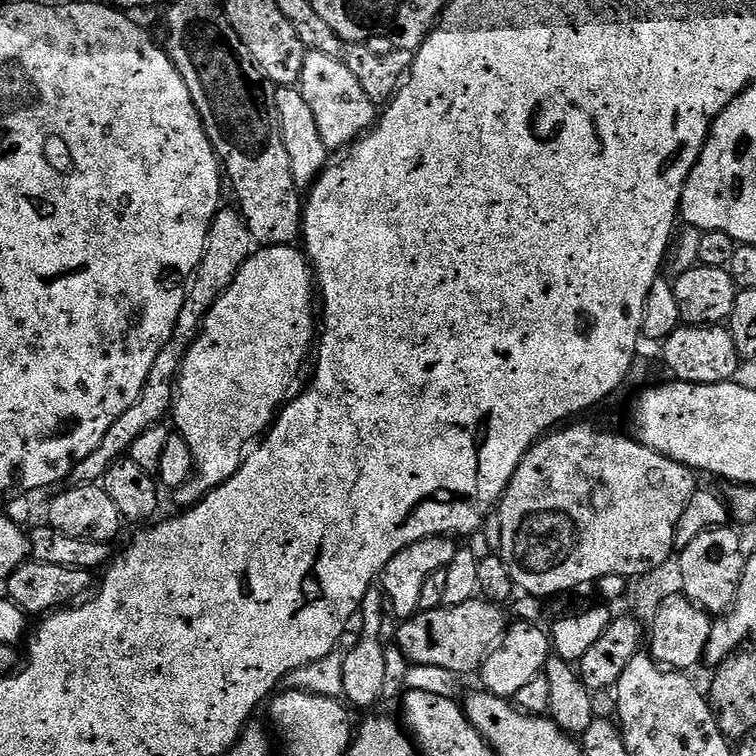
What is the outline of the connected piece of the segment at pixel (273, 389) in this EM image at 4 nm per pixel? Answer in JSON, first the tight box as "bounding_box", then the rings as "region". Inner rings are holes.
{"bounding_box":[170,244,318,509],"region":[[[286,244],[253,251],[242,270],[238,270],[232,285],[208,311],[200,335],[188,349],[174,384],[170,420],[186,446],[190,446],[194,471],[182,487],[171,493],[172,504],[176,507],[173,509],[193,508],[196,501],[222,486],[222,482],[229,480],[243,466],[250,445],[267,433],[280,409],[293,395],[292,387],[308,355],[309,360],[313,355],[317,340],[318,296],[314,291],[314,273],[307,255],[299,247]]]}

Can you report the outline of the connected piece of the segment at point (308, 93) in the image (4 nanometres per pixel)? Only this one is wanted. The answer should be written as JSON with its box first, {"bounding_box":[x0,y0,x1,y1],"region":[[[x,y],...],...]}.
{"bounding_box":[298,51,378,150],"region":[[[309,51],[298,87],[314,114],[314,122],[318,122],[318,134],[329,150],[344,150],[355,144],[378,119],[377,101],[362,90],[358,78],[350,74],[350,66],[346,66],[340,56]]]}

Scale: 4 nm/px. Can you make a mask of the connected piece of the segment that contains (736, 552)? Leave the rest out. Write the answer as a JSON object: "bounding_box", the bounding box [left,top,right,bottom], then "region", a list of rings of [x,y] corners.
{"bounding_box":[678,526,746,614],"region":[[[732,526],[711,528],[698,534],[690,546],[681,548],[678,552],[685,587],[683,595],[709,614],[723,614],[736,602],[738,586],[744,573],[746,551],[744,552],[744,544],[735,530],[737,531]]]}

